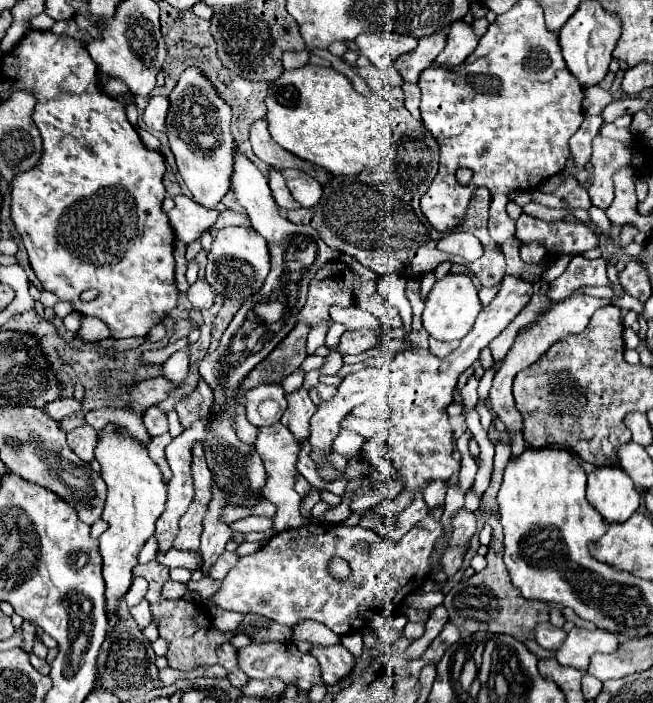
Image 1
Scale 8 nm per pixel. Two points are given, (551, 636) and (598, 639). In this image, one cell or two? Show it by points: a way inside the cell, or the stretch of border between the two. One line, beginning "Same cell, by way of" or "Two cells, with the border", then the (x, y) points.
Two cells, with the border (553, 651), (558, 646), (561, 646), (561, 643), (564, 642), (565, 635), (567, 633)

